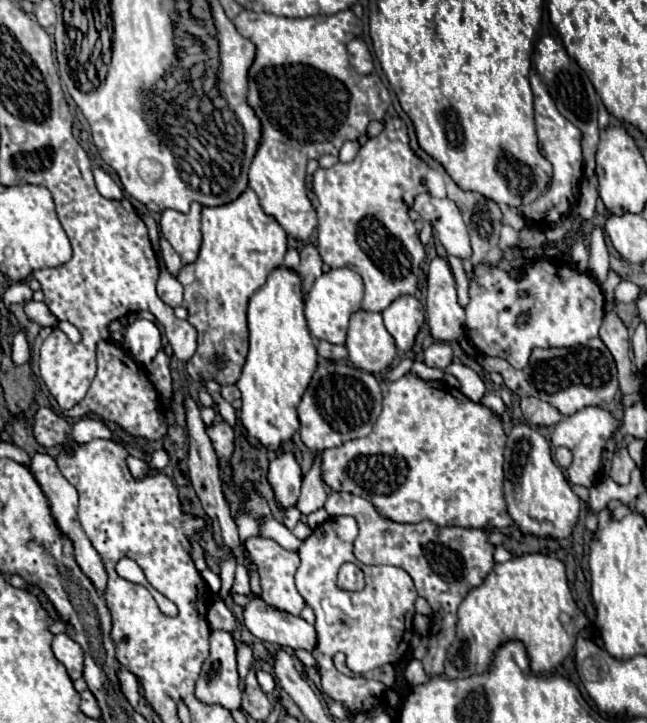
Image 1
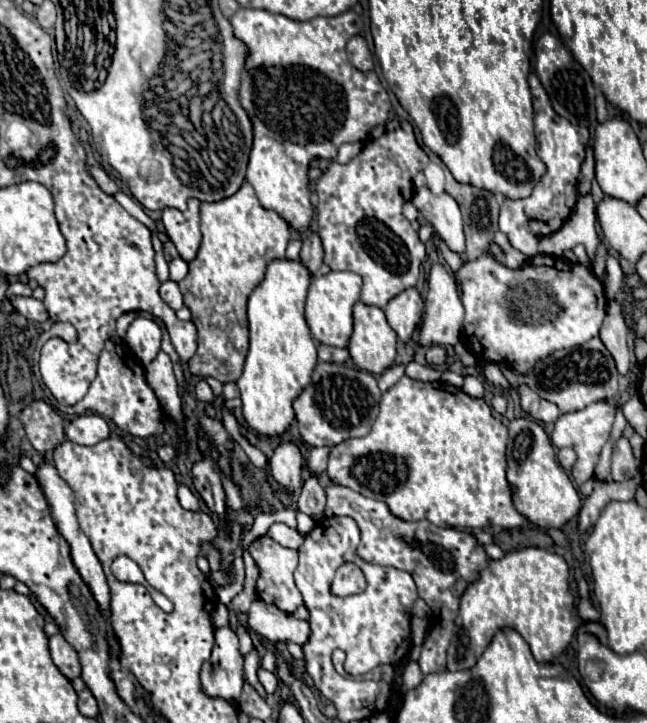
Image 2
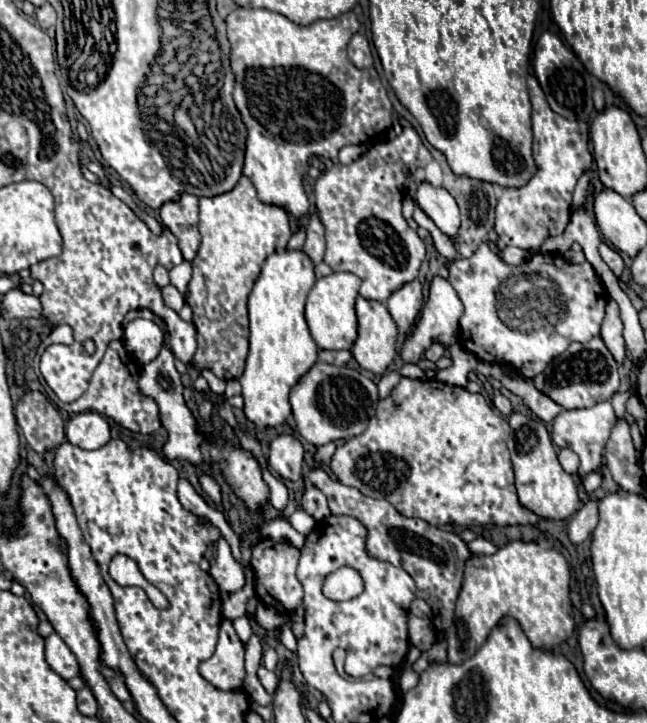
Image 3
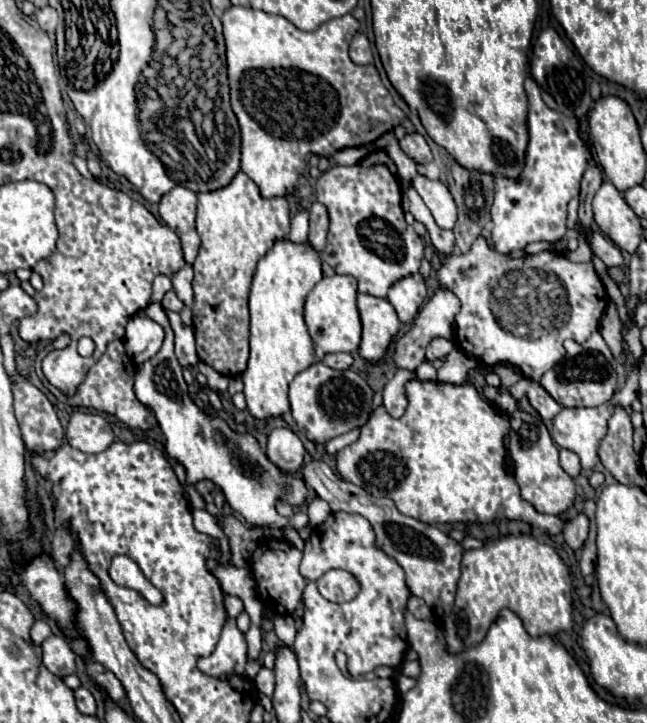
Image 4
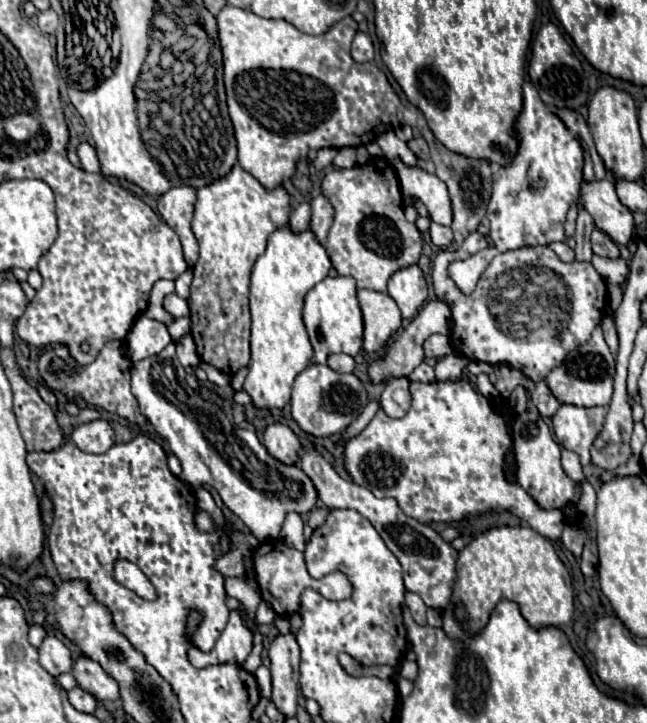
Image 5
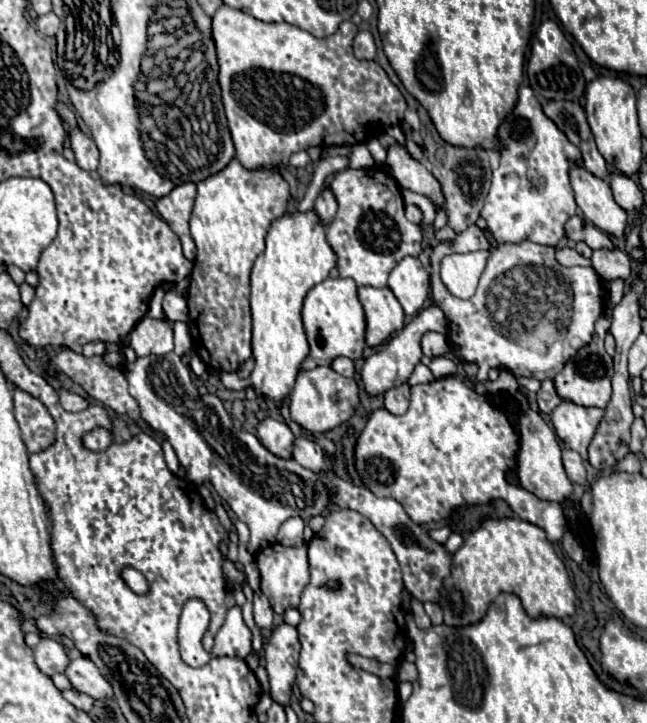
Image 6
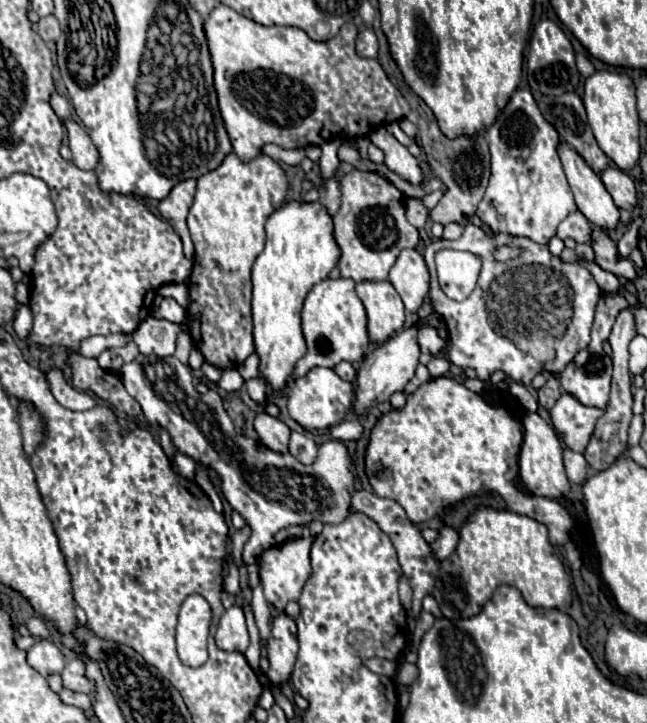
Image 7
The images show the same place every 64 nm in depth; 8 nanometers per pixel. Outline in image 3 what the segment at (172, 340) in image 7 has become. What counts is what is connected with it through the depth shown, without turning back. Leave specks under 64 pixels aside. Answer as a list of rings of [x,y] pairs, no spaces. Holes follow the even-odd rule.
[[[134,318],[126,324],[124,348],[134,354],[140,364],[154,360],[162,348],[162,328],[154,320]]]

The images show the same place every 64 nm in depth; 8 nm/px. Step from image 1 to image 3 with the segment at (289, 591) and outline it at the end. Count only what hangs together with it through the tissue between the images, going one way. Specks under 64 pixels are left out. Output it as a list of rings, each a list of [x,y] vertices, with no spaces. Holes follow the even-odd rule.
[[[262,538],[252,548],[252,568],[256,576],[256,594],[262,604],[276,608],[280,614],[292,612],[302,602],[302,584],[296,578],[296,568],[300,560],[300,550],[292,548],[290,544],[280,544],[270,538]]]

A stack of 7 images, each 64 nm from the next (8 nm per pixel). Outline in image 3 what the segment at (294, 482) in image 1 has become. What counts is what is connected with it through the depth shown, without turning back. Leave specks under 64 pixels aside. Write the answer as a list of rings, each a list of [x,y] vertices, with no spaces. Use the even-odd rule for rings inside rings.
[[[278,434],[270,442],[268,466],[286,480],[298,480],[304,462],[304,448],[298,438],[290,434]]]

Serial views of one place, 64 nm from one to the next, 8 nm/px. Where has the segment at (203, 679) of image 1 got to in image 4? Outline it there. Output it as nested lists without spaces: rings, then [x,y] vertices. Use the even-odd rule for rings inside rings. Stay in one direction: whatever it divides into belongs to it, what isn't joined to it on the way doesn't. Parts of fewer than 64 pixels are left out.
[[[228,618],[222,636],[216,644],[216,650],[204,658],[204,664],[198,664],[198,668],[210,676],[226,678],[230,672],[244,674],[244,666],[248,660],[248,644],[246,636],[238,630],[236,620]]]

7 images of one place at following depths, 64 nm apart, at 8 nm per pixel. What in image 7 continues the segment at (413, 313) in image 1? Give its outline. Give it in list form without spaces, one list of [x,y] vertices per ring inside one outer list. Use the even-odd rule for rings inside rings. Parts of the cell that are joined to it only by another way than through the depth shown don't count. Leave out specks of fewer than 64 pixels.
[[[406,248],[404,252],[400,252],[396,264],[390,270],[388,280],[398,290],[406,310],[416,312],[424,296],[428,294],[428,282],[430,282],[422,254],[414,248]]]

